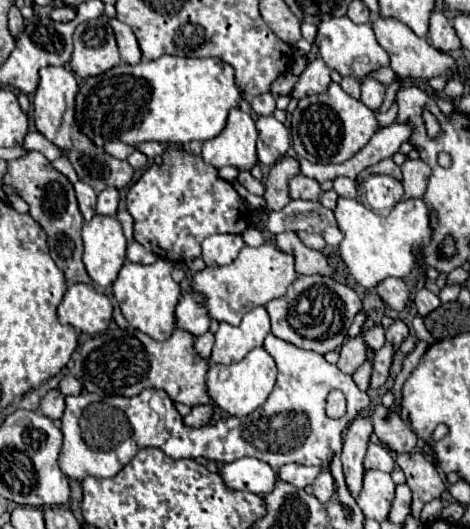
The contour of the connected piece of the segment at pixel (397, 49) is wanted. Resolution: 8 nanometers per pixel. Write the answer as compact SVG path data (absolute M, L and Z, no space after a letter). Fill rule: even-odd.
M377 16L373 22L371 22L371 28L377 36L377 42L379 46L389 54L391 58L391 68L393 72L401 78L399 82L393 82L387 86L387 96L385 96L385 102L383 106L377 110L377 112L387 112L389 106L395 102L395 94L397 90L403 86L403 84L409 84L411 78L433 78L433 76L441 76L441 74L449 74L451 72L451 66L453 66L453 58L449 54L443 54L439 50L435 50L427 38L419 38L409 26L405 26L403 22L395 20L395 18L383 18L383 16Z

